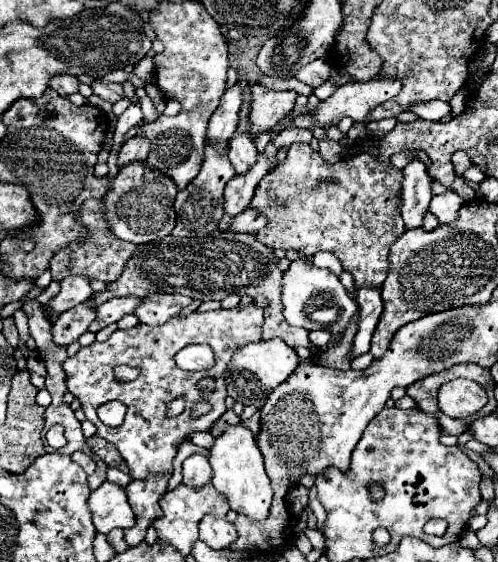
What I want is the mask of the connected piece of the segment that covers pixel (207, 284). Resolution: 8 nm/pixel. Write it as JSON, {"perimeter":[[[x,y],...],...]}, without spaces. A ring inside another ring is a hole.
{"perimeter":[[[213,232],[205,238],[177,238],[173,234],[141,244],[129,264],[125,266],[125,272],[119,280],[107,284],[105,292],[97,292],[93,302],[99,306],[111,298],[119,296],[139,296],[147,298],[155,292],[177,292],[201,302],[207,300],[223,300],[227,294],[239,294],[239,296],[251,296],[253,300],[257,296],[267,298],[267,306],[264,308],[264,323],[262,326],[262,339],[283,338],[289,346],[305,346],[311,348],[309,332],[305,328],[293,328],[283,318],[283,306],[281,306],[281,278],[283,272],[277,266],[277,256],[273,250],[259,242],[251,234],[233,234],[233,232]]]}

